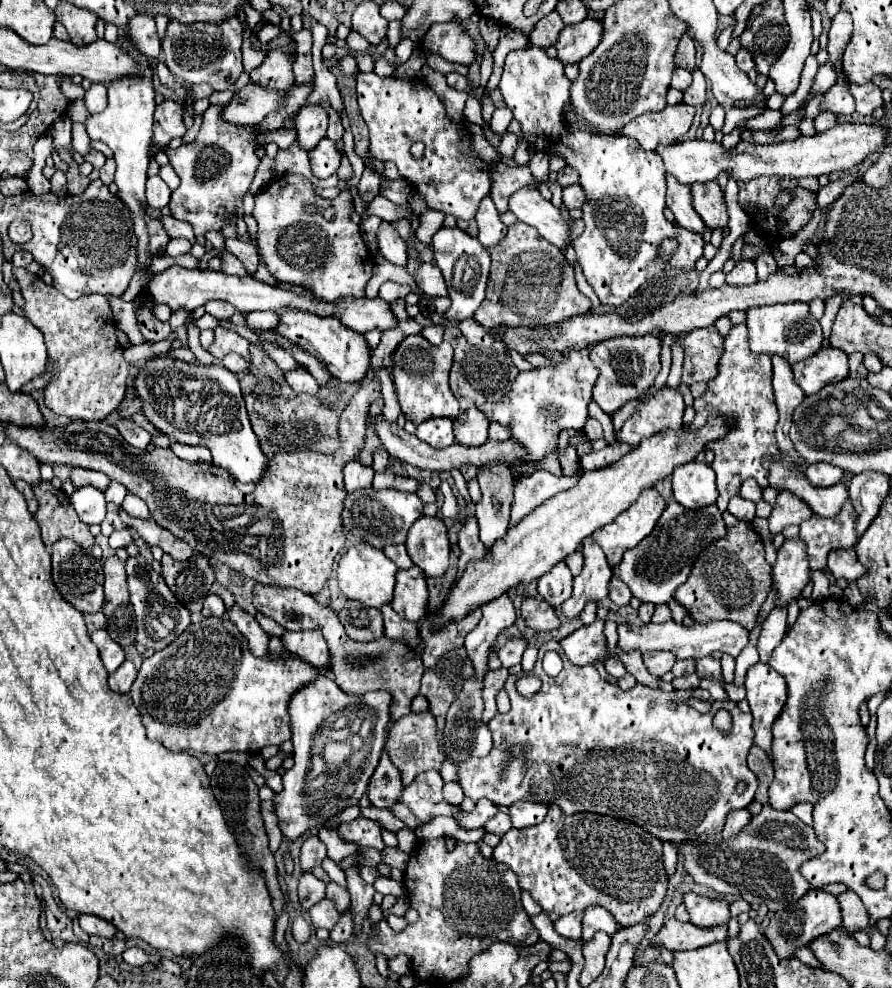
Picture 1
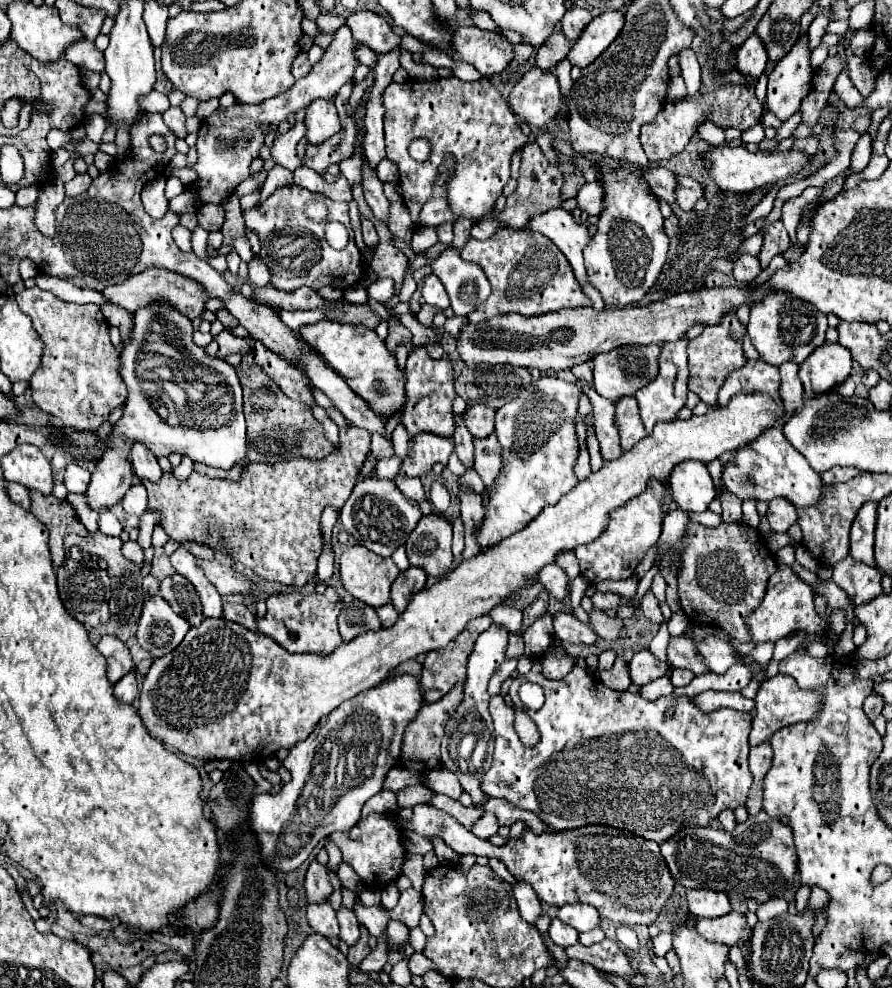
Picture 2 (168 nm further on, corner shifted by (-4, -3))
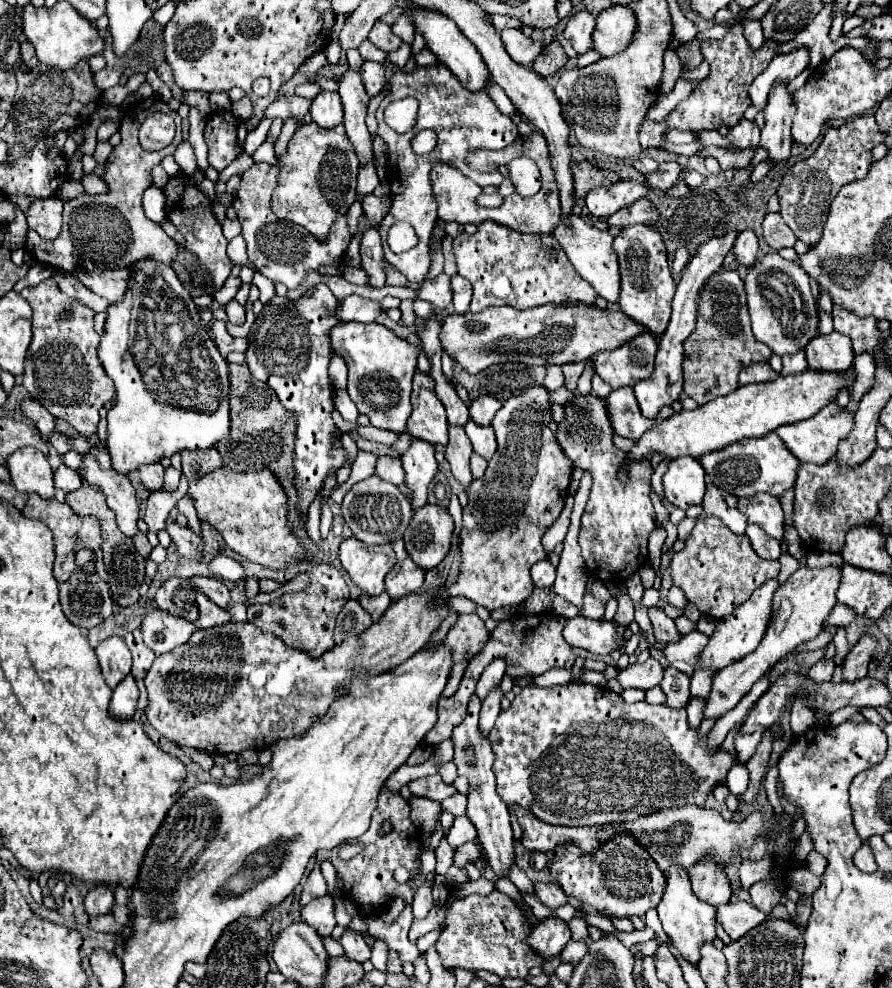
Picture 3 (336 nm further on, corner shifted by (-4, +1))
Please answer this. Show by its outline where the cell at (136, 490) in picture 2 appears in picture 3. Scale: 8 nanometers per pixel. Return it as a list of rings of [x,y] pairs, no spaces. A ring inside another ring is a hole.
[[[172,466],[165,469],[164,491],[172,492],[176,490],[178,488],[181,476],[181,470],[176,470]]]

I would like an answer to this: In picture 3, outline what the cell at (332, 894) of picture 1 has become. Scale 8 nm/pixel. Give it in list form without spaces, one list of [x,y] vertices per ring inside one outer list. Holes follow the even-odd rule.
[[[345,930],[341,936],[341,944],[345,948],[345,956],[349,956],[355,962],[365,962],[371,956],[371,948],[365,944],[363,936],[355,930]]]

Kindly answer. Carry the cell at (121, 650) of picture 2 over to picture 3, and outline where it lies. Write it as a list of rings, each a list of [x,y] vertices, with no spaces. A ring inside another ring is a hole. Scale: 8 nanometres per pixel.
[[[119,636],[105,638],[103,642],[99,642],[95,652],[97,652],[107,686],[115,688],[131,670],[131,652],[125,640]]]

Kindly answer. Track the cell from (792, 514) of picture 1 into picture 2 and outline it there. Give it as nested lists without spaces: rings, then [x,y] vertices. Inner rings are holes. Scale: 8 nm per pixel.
[[[775,498],[769,502],[767,520],[769,520],[769,526],[773,532],[785,534],[787,528],[797,522],[797,510],[793,508],[793,504],[789,504],[789,500]]]

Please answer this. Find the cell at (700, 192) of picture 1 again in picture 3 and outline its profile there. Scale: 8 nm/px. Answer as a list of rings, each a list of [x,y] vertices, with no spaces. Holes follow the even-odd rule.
[[[663,162],[659,164],[657,172],[647,176],[647,182],[661,192],[669,192],[679,180],[679,174],[681,174],[681,166],[677,162]]]

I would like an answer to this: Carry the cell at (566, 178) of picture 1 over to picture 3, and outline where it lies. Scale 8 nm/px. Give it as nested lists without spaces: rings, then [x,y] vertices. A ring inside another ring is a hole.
[[[587,160],[585,162],[575,162],[571,172],[573,172],[573,194],[577,198],[583,198],[591,188],[607,186],[607,184],[613,184],[613,182],[619,180],[615,172],[597,168]]]

